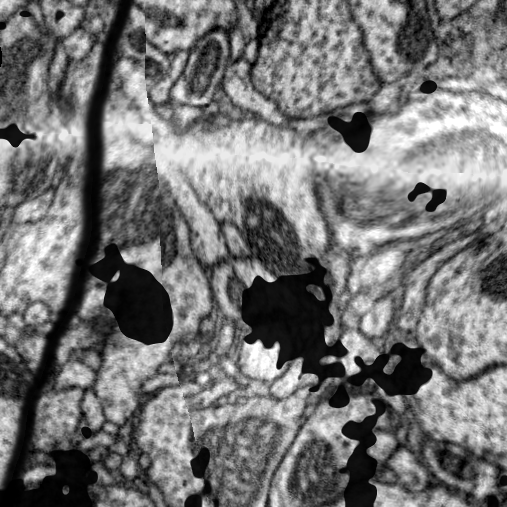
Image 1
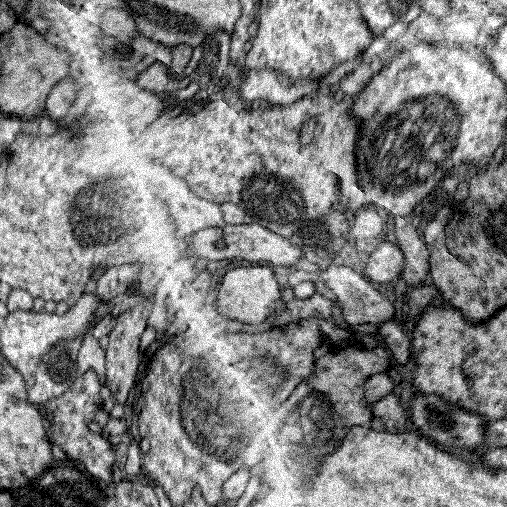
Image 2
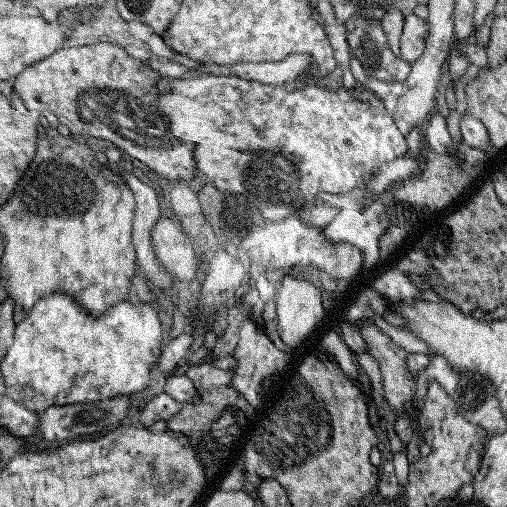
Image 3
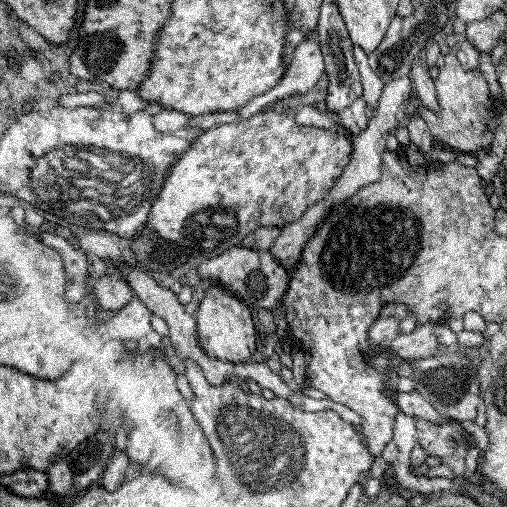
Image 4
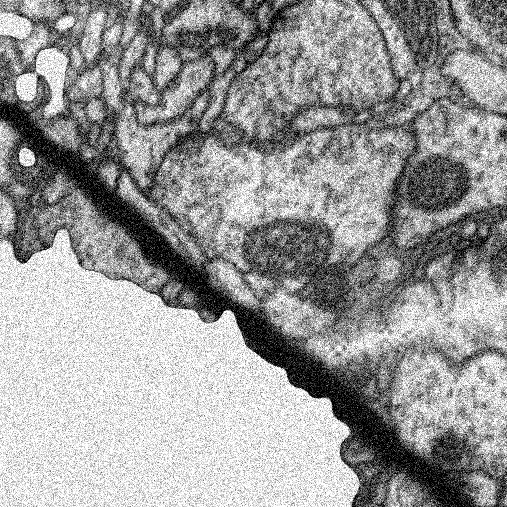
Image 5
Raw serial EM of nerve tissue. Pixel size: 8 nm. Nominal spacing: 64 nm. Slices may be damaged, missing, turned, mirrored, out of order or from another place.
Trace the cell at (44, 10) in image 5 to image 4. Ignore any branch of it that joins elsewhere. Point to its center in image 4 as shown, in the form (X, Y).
(469, 7)

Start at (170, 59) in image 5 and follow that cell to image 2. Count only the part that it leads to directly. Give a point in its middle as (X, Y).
(181, 55)

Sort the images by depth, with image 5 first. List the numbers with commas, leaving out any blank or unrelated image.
5, 3, 2, 1, 4

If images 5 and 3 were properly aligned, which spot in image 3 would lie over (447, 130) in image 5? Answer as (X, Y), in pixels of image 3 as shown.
(103, 71)

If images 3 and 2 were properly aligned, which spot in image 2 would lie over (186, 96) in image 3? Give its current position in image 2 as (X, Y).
(351, 118)

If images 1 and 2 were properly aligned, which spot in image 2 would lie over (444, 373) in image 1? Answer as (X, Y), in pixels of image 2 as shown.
(460, 322)

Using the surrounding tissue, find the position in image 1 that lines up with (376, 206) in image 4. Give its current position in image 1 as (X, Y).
(127, 166)

